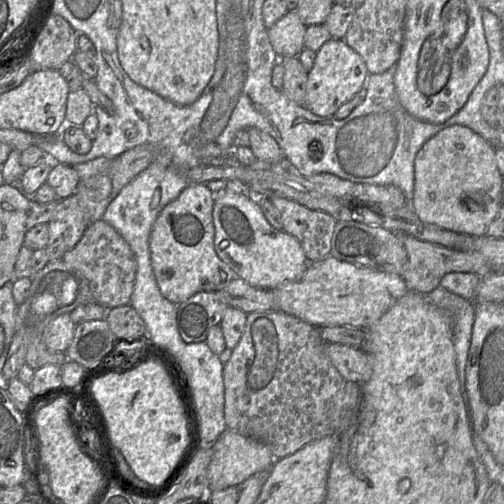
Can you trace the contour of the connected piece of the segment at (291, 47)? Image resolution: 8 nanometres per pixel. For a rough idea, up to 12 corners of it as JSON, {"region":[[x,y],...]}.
{"region":[[288,11],[267,29],[279,58],[298,57],[304,25]]}

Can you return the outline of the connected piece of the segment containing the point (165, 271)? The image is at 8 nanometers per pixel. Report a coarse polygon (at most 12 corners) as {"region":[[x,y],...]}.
{"region":[[190,183],[155,220],[162,295],[181,304],[236,273],[216,254],[215,194]]}

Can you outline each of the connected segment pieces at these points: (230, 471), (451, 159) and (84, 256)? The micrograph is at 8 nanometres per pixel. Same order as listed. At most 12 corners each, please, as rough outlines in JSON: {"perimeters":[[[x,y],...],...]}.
{"perimeters":[[[227,428],[212,444],[208,493],[269,470],[264,443]],[[452,125],[414,161],[425,223],[486,235],[502,201],[495,149]],[[103,219],[62,261],[89,281],[98,304],[130,304],[136,259]]]}

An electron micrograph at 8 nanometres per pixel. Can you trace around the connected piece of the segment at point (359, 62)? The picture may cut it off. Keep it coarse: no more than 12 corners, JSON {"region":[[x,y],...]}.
{"region":[[342,39],[316,52],[304,106],[330,117],[369,72]]}

